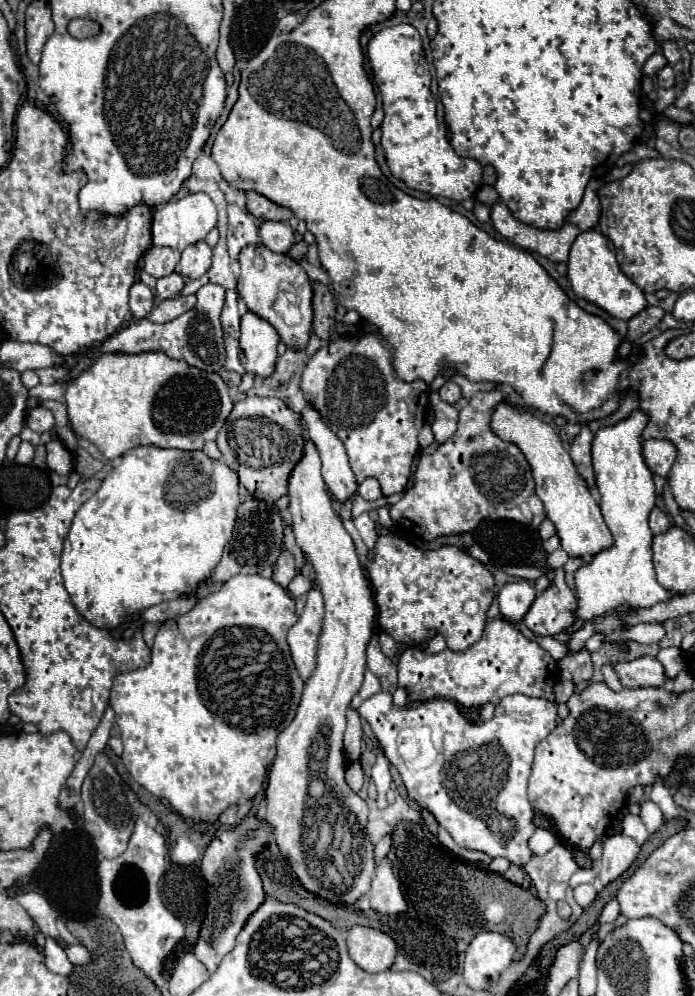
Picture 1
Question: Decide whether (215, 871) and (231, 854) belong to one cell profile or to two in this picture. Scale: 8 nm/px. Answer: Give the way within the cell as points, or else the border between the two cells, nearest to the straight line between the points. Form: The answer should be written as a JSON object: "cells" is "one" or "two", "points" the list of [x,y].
{"cells":"one","points":[[218,856]]}

